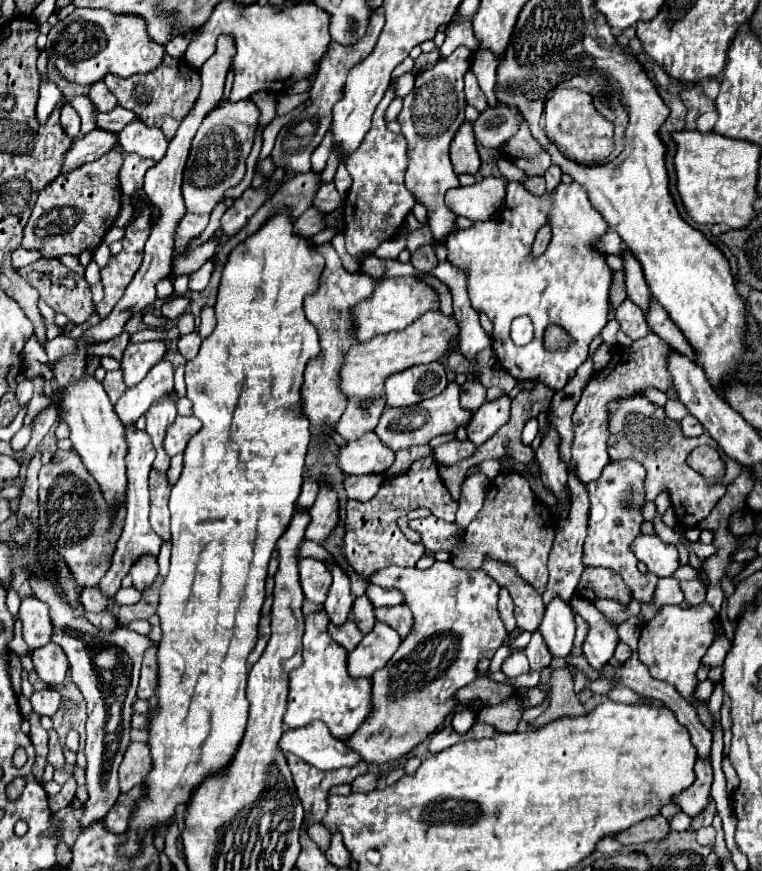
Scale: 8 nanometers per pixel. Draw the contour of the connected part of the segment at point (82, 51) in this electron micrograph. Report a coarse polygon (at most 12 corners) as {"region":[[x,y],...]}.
{"region":[[76,8],[48,32],[66,80],[146,74],[164,46],[138,14]]}

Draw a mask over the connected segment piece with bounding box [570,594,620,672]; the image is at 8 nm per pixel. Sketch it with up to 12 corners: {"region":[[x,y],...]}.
{"region":[[572,596],[570,606],[590,624],[584,656],[602,670],[620,642],[594,602]]}

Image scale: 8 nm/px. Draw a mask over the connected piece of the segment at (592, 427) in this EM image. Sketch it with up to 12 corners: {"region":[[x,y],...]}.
{"region":[[656,334],[614,346],[572,414],[582,482],[610,464],[608,404],[668,392],[672,346]]}

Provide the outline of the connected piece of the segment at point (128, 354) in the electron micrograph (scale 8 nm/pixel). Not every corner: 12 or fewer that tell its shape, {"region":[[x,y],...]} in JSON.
{"region":[[164,340],[130,342],[122,372],[126,386],[138,384],[166,354]]}

